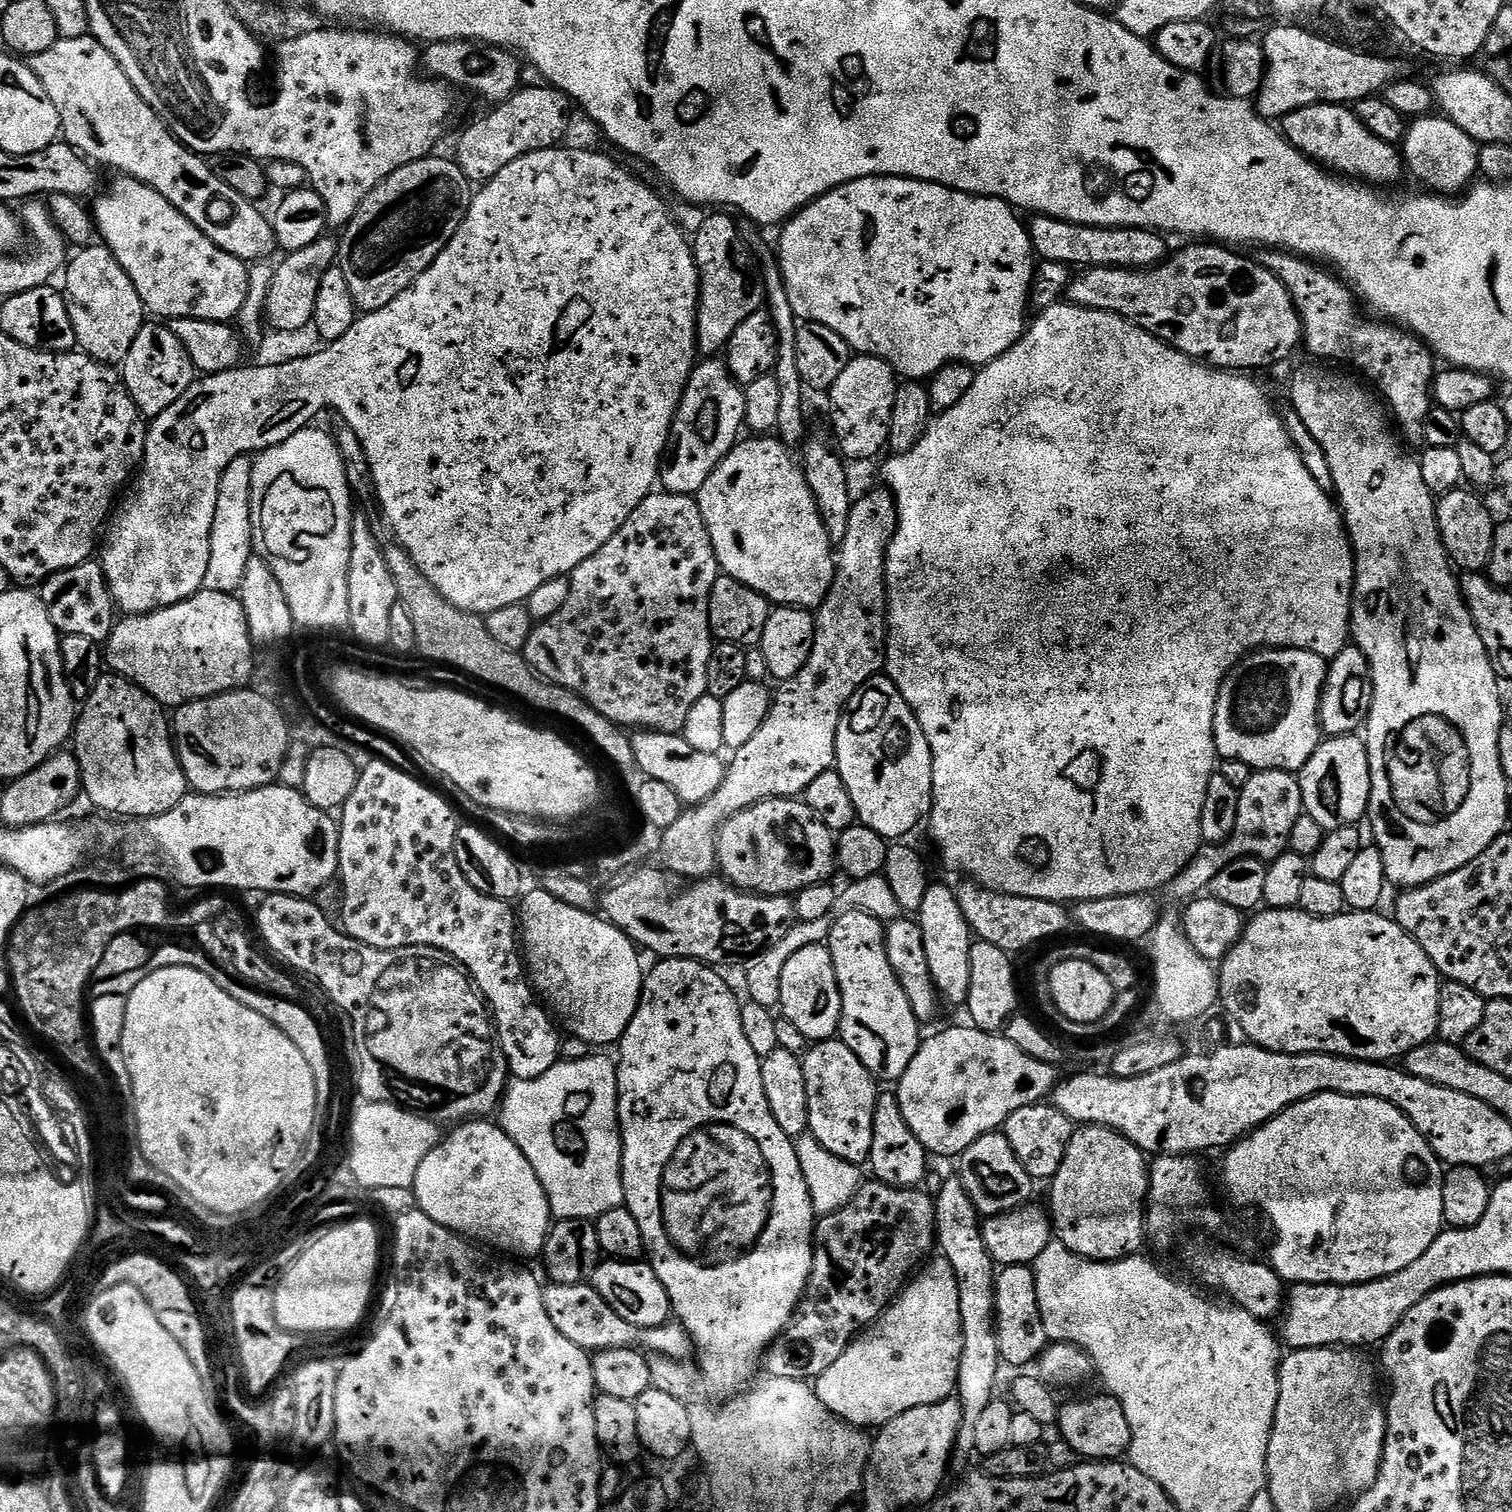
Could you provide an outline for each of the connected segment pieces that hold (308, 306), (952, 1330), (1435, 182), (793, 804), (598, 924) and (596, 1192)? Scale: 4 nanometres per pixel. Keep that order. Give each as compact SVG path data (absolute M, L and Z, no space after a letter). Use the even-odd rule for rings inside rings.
M321 238L302 250L289 252L281 264L279 262L275 265L263 310L267 323L275 331L296 331L312 324L314 306L318 302L318 286L322 286L322 274L326 274L326 270L334 267L338 260L337 241L328 239Z
M937 1255L923 1265L919 1274L909 1279L906 1287L884 1309L882 1315L846 1346L842 1358L838 1358L830 1370L817 1375L814 1387L822 1406L826 1406L833 1416L861 1430L879 1430L898 1418L898 1414L906 1414L906 1410L934 1406L949 1399L956 1392L958 1362L963 1349L962 1310L958 1306L958 1282L954 1266L950 1266L945 1256Z
M1436 114L1415 117L1407 125L1402 141L1402 157L1407 171L1412 171L1413 178L1421 180L1428 187L1425 189L1448 198L1463 193L1477 179L1480 149L1476 140L1470 138L1456 123Z
M803 799L763 800L720 826L716 863L719 875L741 892L791 897L803 888L825 883L828 875L837 871L838 844Z
M525 891L519 901L520 908L518 904L518 928L522 933L522 956L526 961L526 972L533 989L545 1005L551 1008L552 1004L553 1013L560 1012L561 1018L568 1023L568 1032L573 1037L584 1039L591 1046L615 1045L630 1026L636 1013L636 1007L640 1005L640 992L644 989L646 972L645 969L640 969L639 954L641 953L637 945L633 944L621 928L615 928L614 925L609 924L607 919L570 906L554 898L549 892L535 891ZM563 984L570 995L580 997L570 1001L569 1004L564 1004L563 994L556 992L556 988L562 987Z
M591 1054L584 1060L564 1060L533 1080L513 1079L504 1090L498 1123L526 1154L548 1195L556 1220L590 1220L624 1203L622 1190L622 1142L618 1118L618 1078L615 1059Z

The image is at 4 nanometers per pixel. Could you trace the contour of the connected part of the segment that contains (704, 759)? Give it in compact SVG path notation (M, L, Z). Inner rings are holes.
M640 730L631 737L635 767L641 768L649 780L657 780L665 786L670 786L674 794L678 794L681 805L695 806L706 802L718 786L722 786L725 761L717 754L698 754L690 742L686 742L683 735L670 732L649 732Z

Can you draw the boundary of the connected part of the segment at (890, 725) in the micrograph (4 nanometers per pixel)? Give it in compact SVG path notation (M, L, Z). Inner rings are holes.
M887 675L873 676L867 680L844 707L836 735L834 768L840 773L842 782L846 782L846 790L850 790L857 821L889 842L904 838L907 832L912 832L919 826L923 816L925 819L931 813L934 766L930 742L926 742L926 734L922 734L922 726L906 698L902 698Z

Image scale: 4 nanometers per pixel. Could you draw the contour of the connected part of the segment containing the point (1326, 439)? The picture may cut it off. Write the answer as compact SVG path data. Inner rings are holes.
M1328 366L1316 367L1320 368L1300 368L1293 374L1292 381L1288 384L1288 396L1292 399L1289 400L1290 406L1302 418L1302 423L1306 426L1306 430L1314 436L1314 441L1318 442L1318 445L1320 445L1325 454L1327 462L1329 462L1330 474L1332 475L1334 486L1334 496L1338 501L1339 511L1344 517L1344 526L1348 530L1348 538L1352 541L1352 550L1356 557L1356 585L1352 591L1352 627L1350 629L1350 636L1354 641L1355 647L1363 650L1368 659L1368 663L1372 666L1372 705L1368 711L1368 719L1366 721L1366 733L1368 732L1368 736L1366 735L1366 743L1368 745L1368 761L1370 762L1370 782L1372 783L1372 789L1370 790L1366 824L1372 827L1372 836L1376 839L1373 840L1375 847L1379 848L1382 854L1382 862L1386 868L1388 884L1392 886L1397 884L1397 889L1400 890L1420 888L1424 884L1434 882L1440 876L1450 874L1454 870L1458 870L1462 866L1474 862L1474 858L1478 858L1478 854L1482 854L1482 850L1486 850L1486 846L1490 846L1499 836L1505 835L1507 828L1504 827L1508 824L1508 788L1510 788L1510 781L1502 774L1502 764L1498 762L1498 734L1500 733L1500 729L1505 727L1506 724L1506 720L1504 720L1504 704L1500 701L1500 687L1502 687L1502 684L1496 675L1496 671L1492 669L1492 663L1486 654L1486 646L1482 646L1482 638L1478 638L1478 629L1474 626L1474 618L1470 618L1470 610L1464 605L1464 596L1460 593L1460 582L1457 573L1454 571L1454 565L1448 559L1448 552L1444 549L1442 541L1440 541L1440 527L1436 521L1436 505L1438 500L1430 490L1430 486L1426 486L1426 481L1422 479L1422 466L1420 465L1419 459L1415 455L1411 456L1400 445L1401 437L1394 431L1394 424L1390 419L1389 413L1386 411L1384 401L1380 399L1379 395L1367 383L1361 382L1355 375L1352 375L1353 377L1343 376L1340 372L1331 372L1328 369L1331 367Z

